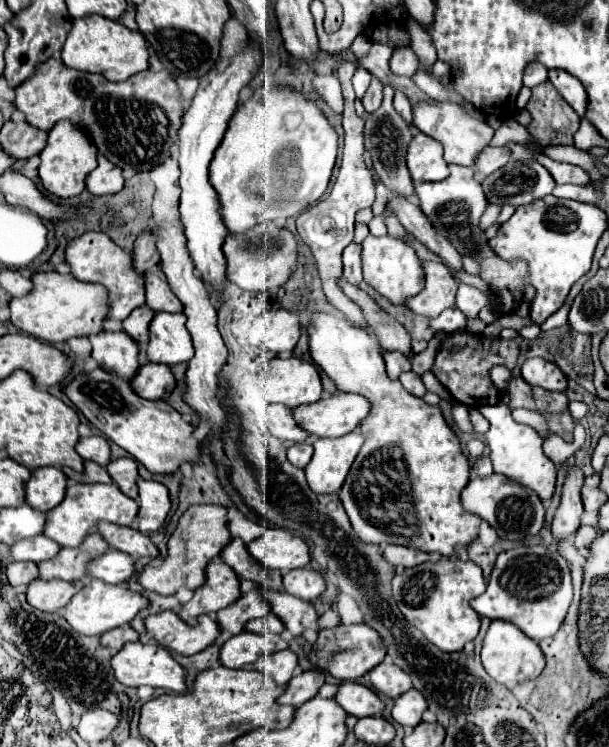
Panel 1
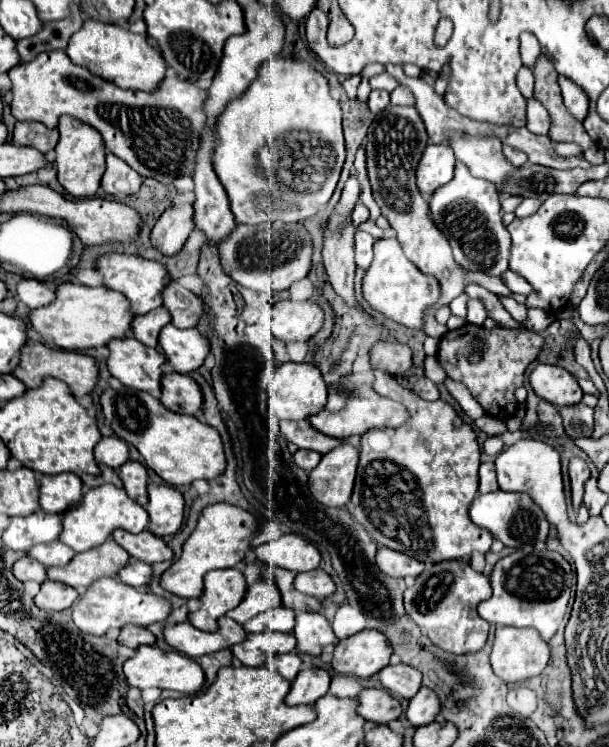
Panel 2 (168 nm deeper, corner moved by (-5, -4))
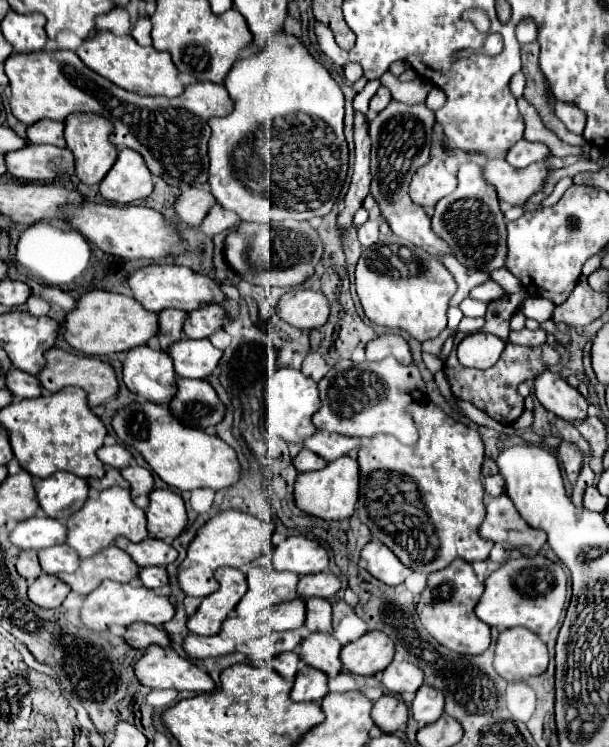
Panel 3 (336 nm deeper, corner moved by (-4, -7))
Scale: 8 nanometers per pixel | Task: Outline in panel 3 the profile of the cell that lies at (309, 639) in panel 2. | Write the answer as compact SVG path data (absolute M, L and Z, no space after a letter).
M312 633L300 643L296 651L310 667L324 671L328 677L336 677L342 671L340 649L340 641L330 633Z

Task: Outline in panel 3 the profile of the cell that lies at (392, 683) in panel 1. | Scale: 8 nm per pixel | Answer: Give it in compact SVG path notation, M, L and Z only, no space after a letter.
M392 661L386 671L382 673L382 685L390 691L390 693L416 693L420 689L424 681L424 673L420 671L420 667L408 663L408 661L402 661L402 663L396 663Z

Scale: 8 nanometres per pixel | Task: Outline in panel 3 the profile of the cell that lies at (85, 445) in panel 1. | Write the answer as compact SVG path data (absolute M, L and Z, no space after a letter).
M120 443L110 445L110 447L104 445L104 447L100 447L100 451L98 451L98 459L100 459L102 463L110 465L110 467L124 469L124 467L130 465L130 461L132 461L132 453L130 453L124 445L120 445Z

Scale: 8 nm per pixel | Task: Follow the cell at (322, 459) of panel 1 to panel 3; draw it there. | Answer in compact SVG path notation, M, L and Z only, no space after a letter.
M346 455L336 461L330 461L320 471L298 473L294 483L294 501L296 501L296 507L300 507L300 511L308 515L314 515L326 521L344 521L344 519L350 519L356 511L358 485L360 485L358 461Z

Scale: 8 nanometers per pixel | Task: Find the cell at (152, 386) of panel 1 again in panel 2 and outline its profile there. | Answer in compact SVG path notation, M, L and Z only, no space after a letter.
M169 372L161 376L161 398L159 402L173 412L179 414L201 414L201 404L203 404L203 394L199 386L187 376L187 374L177 374Z

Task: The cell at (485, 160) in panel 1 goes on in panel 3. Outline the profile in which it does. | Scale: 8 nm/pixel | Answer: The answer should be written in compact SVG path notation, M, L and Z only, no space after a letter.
M520 139L506 155L506 161L512 167L528 167L530 163L536 163L540 159L548 157L548 147L544 143L530 143L526 139Z

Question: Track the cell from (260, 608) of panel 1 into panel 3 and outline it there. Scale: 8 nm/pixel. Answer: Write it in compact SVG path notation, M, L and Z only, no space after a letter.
M254 567L246 575L248 591L236 607L240 617L258 613L270 605L292 601L300 577L292 571L276 571L272 567Z

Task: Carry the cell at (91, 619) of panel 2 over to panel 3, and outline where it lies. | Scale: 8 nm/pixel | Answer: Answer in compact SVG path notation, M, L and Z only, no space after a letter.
M104 581L96 591L92 591L82 607L82 621L86 627L94 631L104 631L110 625L132 625L134 621L144 621L150 625L164 625L174 617L174 605L166 595L158 595L152 589L146 589L144 585L122 585L116 581Z

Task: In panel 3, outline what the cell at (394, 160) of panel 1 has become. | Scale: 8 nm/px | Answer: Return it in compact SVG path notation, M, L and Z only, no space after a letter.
M392 101L384 111L376 115L374 121L370 121L370 139L372 139L372 187L370 193L380 205L382 215L386 217L390 229L414 243L416 247L422 247L424 251L432 251L434 255L450 251L450 247L436 239L434 231L430 229L430 217L424 213L422 207L416 207L408 199L408 183L418 167L426 165L430 161L430 141L432 141L432 125L434 125L434 113L424 105L406 105L400 101Z

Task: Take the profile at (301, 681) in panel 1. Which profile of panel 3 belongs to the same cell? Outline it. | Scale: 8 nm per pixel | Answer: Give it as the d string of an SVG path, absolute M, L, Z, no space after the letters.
M302 665L296 675L290 697L294 701L320 701L326 693L328 693L326 675L318 669L312 669L310 665Z

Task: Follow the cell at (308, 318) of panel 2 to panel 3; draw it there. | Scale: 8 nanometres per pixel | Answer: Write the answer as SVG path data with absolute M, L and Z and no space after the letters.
M292 289L282 295L278 303L278 315L298 329L316 329L326 323L330 305L322 291Z

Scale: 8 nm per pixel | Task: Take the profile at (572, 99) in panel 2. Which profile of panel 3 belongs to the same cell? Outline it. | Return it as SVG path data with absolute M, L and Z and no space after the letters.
M556 103L556 117L564 123L564 127L572 133L582 135L584 125L586 125L586 115L582 111L578 111L578 107L566 105L566 103Z

